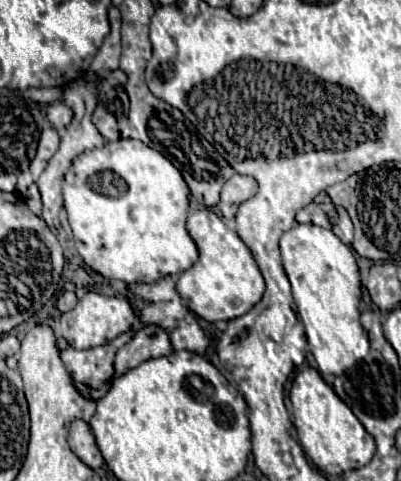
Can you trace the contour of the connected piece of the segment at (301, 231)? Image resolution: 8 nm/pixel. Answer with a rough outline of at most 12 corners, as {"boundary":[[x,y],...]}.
{"boundary":[[297,223],[281,257],[319,371],[369,353],[351,249]]}

